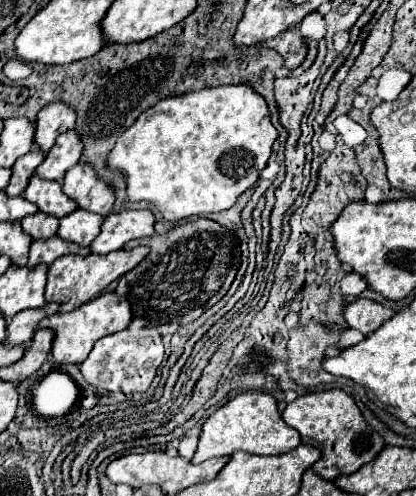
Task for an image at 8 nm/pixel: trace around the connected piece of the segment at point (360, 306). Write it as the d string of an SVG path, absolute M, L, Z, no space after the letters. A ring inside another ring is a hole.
M357 298L355 302L347 304L345 320L351 328L359 330L361 334L369 336L375 332L383 322L387 322L395 312L389 306L381 306L367 298Z

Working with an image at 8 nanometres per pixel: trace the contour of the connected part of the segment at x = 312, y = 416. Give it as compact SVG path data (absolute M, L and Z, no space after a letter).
M325 390L299 396L297 400L287 404L283 420L287 426L295 428L301 434L303 444L311 444L321 450L323 456L319 462L313 464L313 470L325 480L335 480L343 474L357 472L363 464L375 460L385 448L381 434L363 420L355 400L343 390Z

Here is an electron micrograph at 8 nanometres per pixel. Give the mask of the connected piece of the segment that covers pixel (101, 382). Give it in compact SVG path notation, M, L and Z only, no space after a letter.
M141 328L141 330L123 330L113 336L101 338L79 368L85 380L95 388L133 394L145 392L149 388L161 360L163 360L163 342L159 332L155 328Z

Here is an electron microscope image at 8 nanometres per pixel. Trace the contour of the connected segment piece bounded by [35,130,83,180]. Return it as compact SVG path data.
M67 130L65 134L57 136L55 146L47 152L45 162L37 168L35 174L47 180L63 180L65 172L79 162L81 152L83 146L79 134L75 130Z

